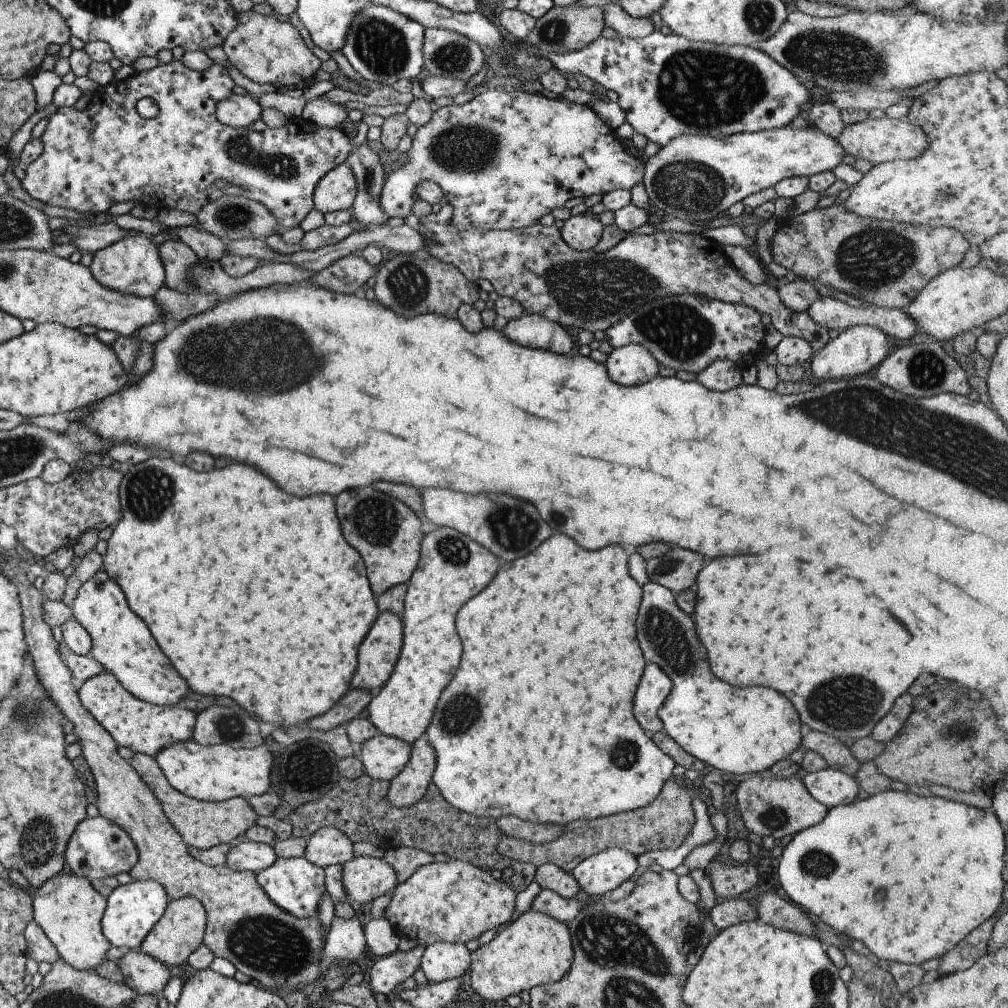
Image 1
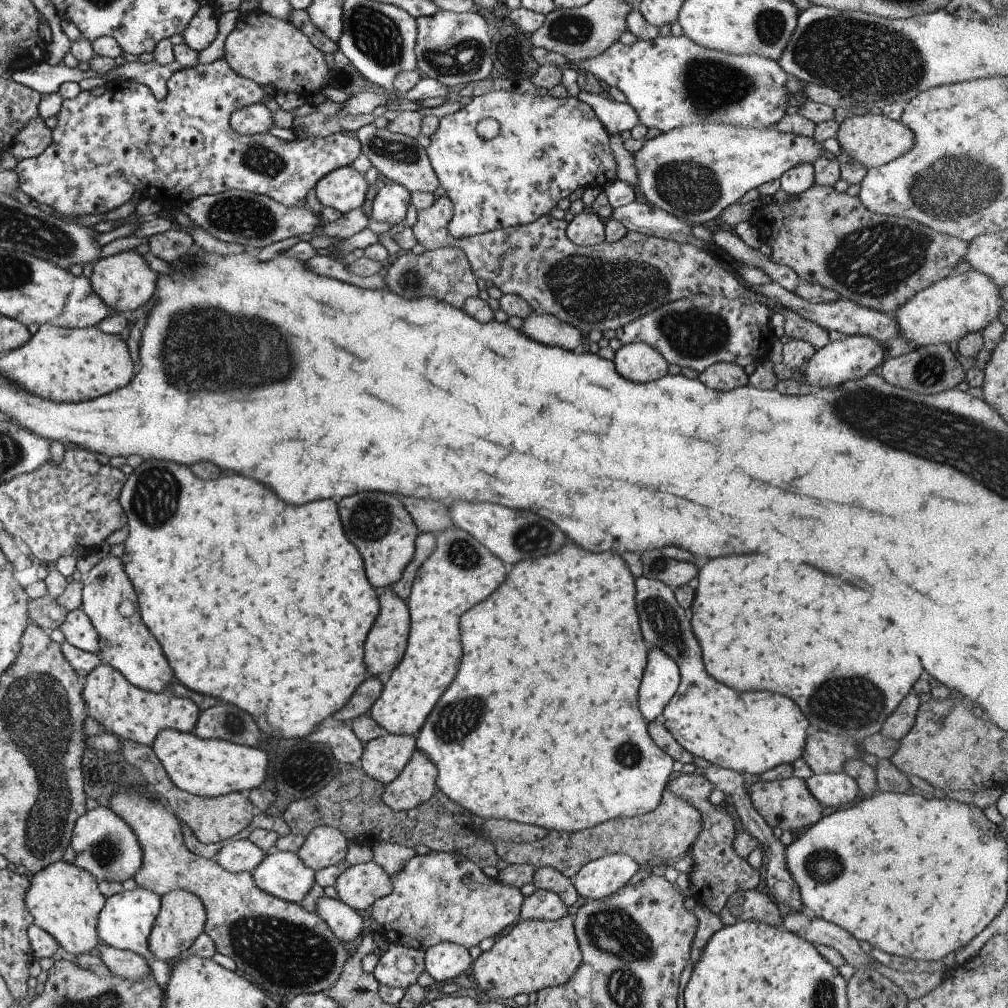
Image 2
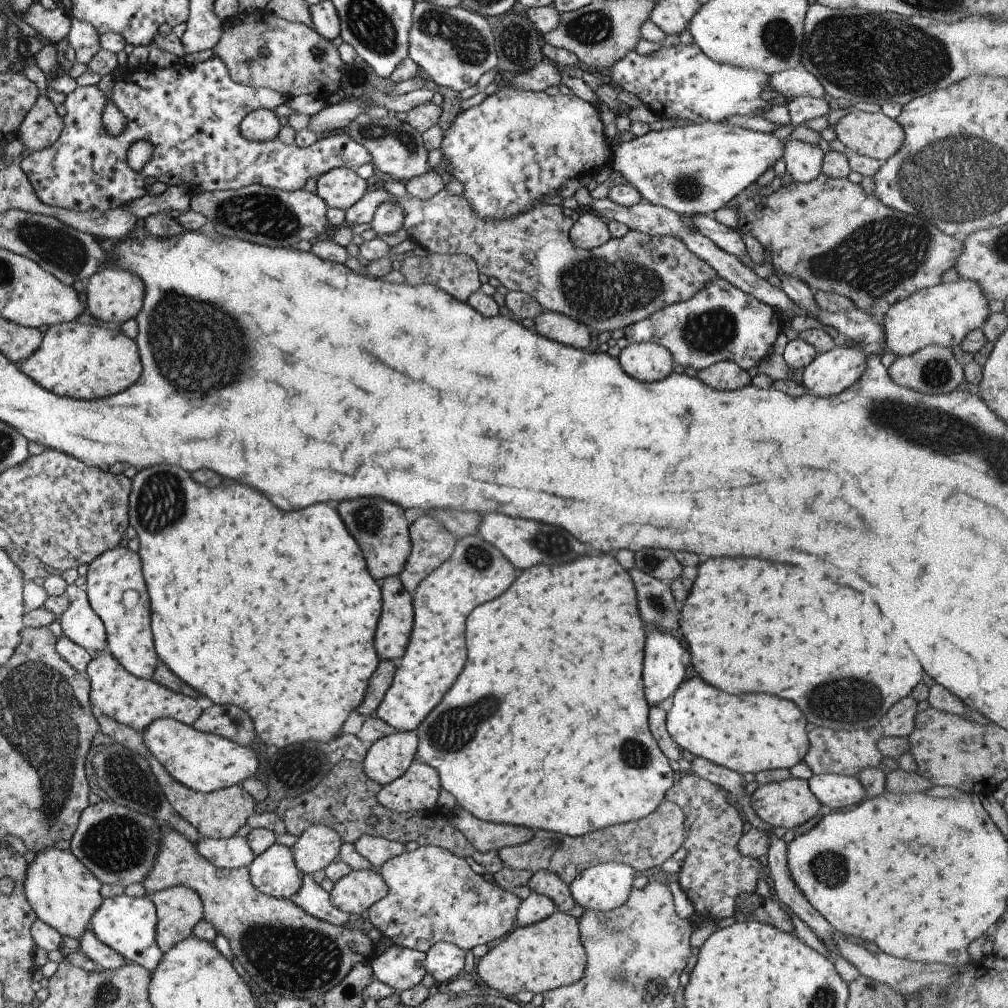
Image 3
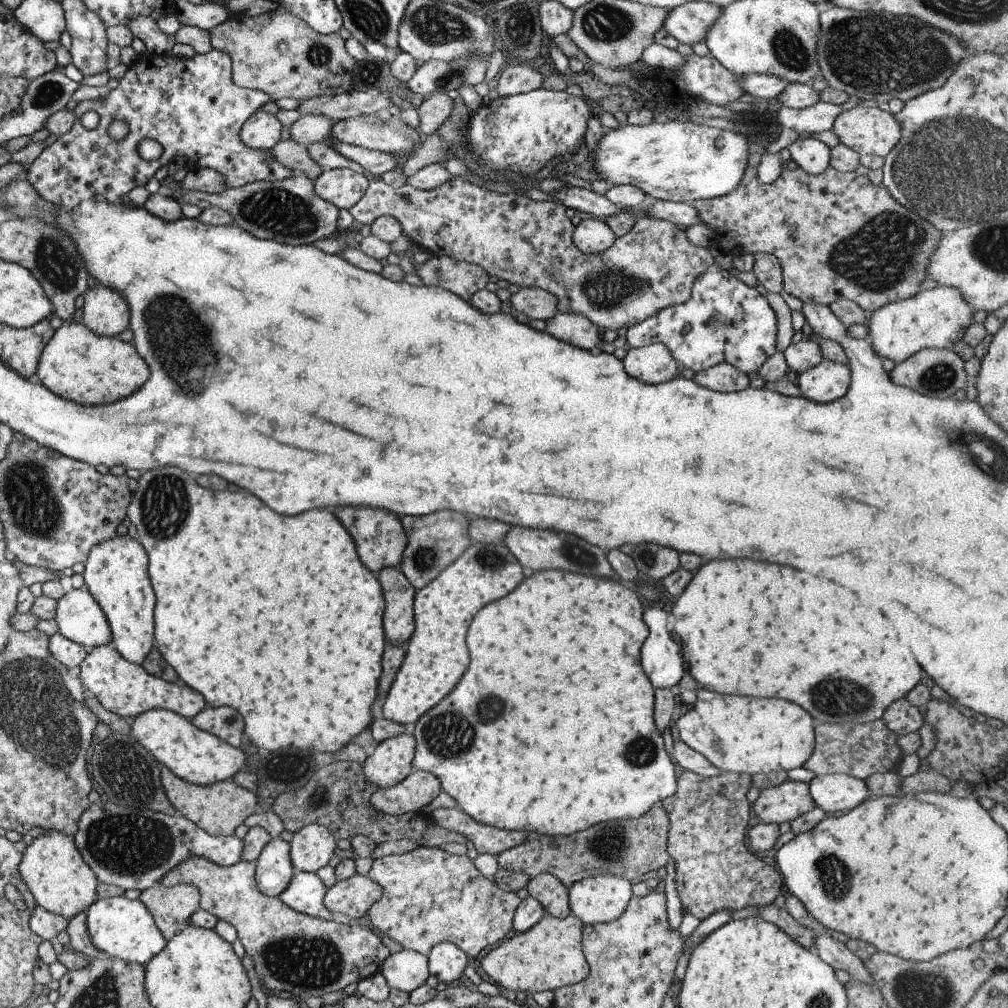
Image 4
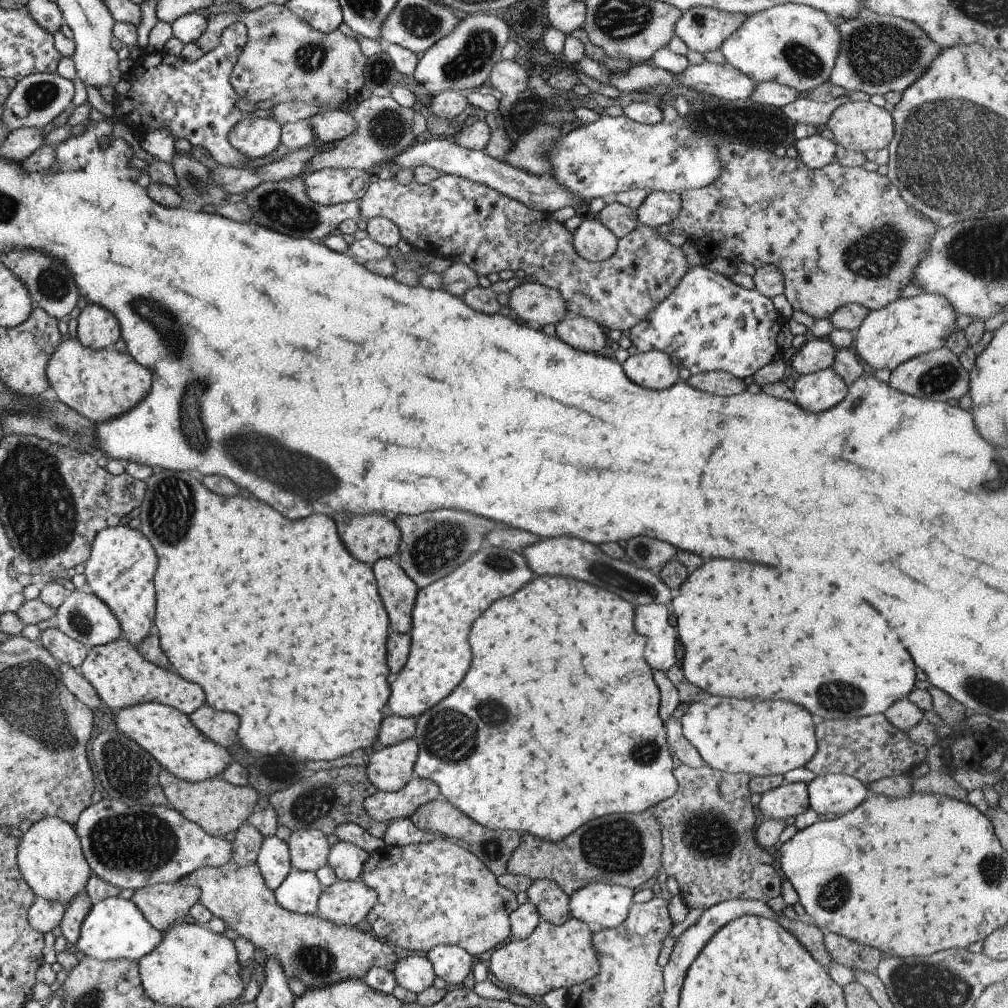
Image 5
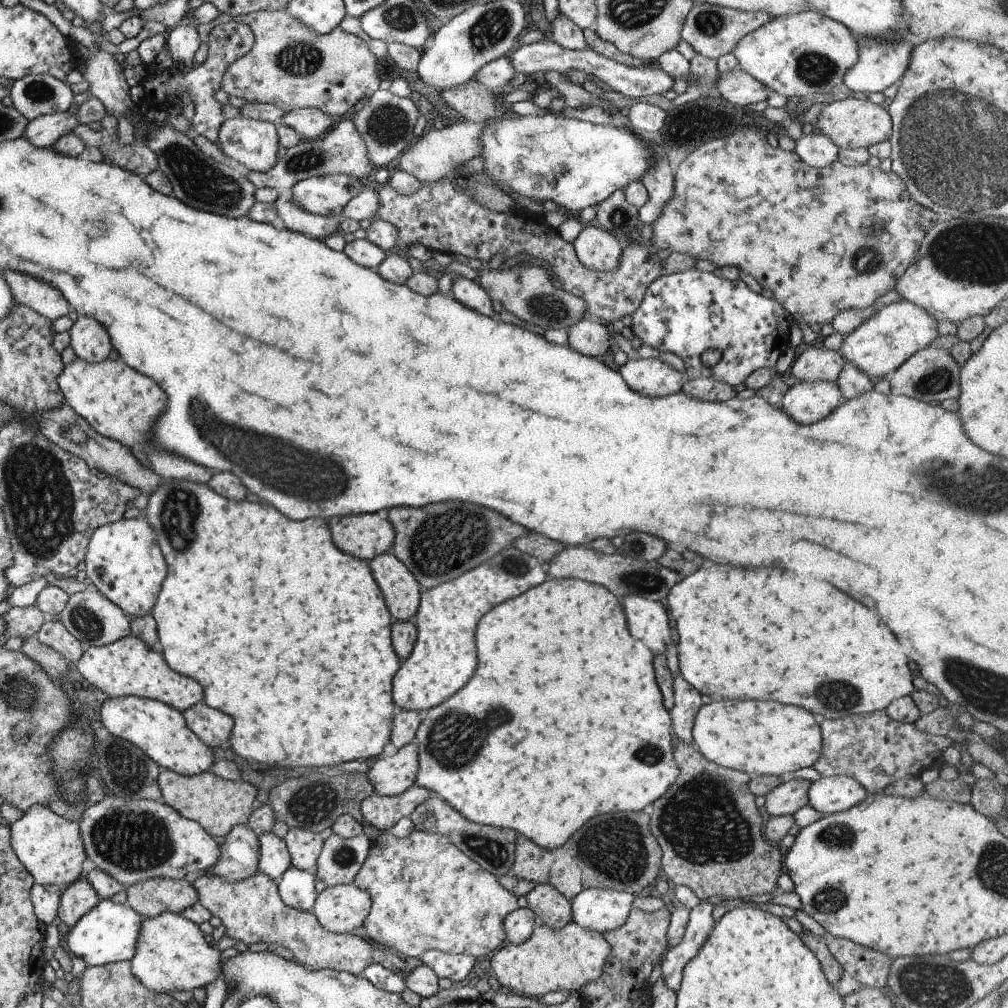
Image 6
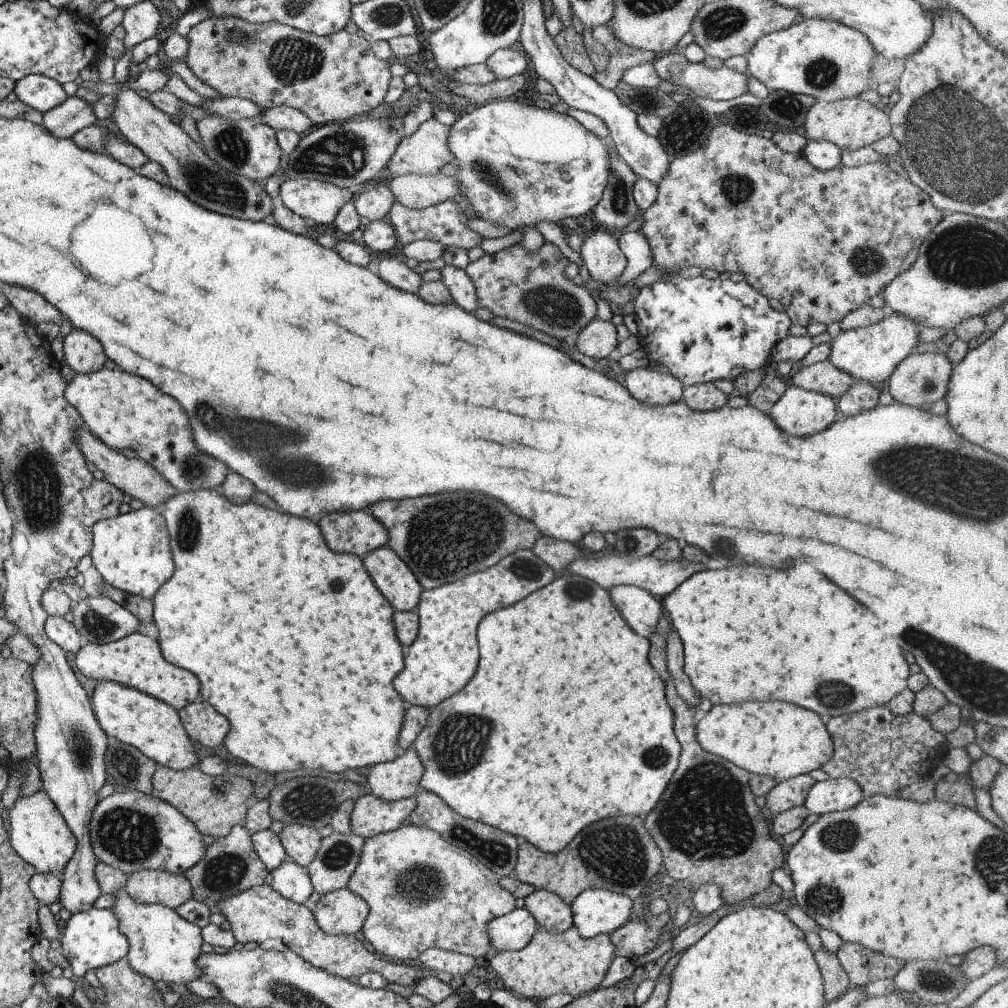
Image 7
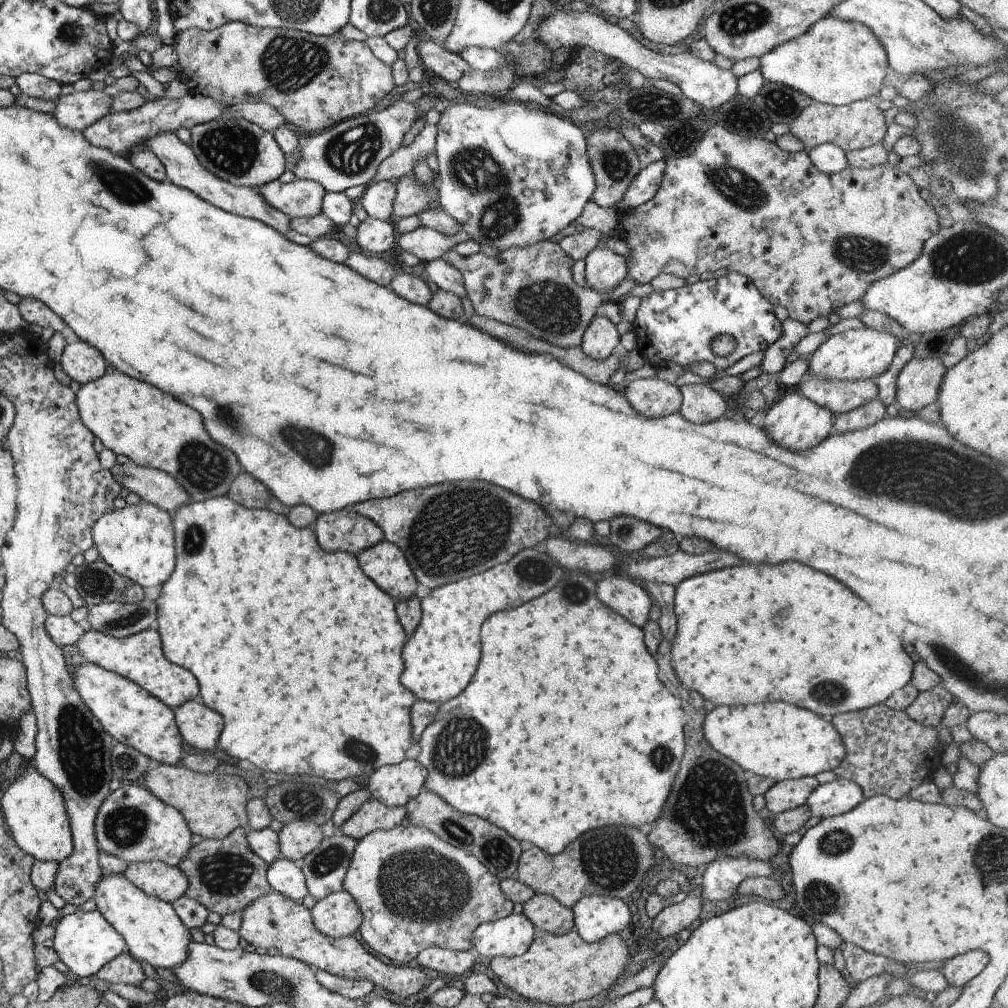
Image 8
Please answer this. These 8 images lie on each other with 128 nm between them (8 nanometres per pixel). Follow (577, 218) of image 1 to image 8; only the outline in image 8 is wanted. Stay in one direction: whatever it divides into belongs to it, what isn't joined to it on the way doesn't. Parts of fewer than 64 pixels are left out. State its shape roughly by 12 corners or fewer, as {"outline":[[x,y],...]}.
{"outline":[[603,243],[584,258],[584,279],[599,294],[626,276],[626,260]]}

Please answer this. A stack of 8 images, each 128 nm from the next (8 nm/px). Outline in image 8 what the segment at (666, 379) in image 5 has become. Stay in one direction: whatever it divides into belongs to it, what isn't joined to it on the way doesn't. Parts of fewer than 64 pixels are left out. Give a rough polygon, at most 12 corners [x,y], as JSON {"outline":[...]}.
{"outline":[[653,377],[623,384],[637,414],[661,418],[679,410],[676,385]]}

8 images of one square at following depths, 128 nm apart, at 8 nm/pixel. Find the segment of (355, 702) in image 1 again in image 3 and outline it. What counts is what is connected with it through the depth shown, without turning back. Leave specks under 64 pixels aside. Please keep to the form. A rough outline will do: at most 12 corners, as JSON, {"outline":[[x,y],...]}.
{"outline":[[378,662],[355,711],[374,716],[391,684],[396,662]]}

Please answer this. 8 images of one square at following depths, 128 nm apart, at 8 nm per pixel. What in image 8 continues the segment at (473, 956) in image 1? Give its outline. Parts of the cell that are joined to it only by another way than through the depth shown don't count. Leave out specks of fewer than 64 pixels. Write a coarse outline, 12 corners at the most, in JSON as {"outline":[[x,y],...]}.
{"outline":[[536,933],[493,957],[501,984],[568,1006],[605,993],[630,959],[616,933]]}

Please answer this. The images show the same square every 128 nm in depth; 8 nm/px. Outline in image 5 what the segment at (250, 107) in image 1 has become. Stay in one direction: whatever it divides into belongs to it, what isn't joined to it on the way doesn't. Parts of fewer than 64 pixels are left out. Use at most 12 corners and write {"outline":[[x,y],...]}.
{"outline":[[242,117],[228,143],[245,159],[279,146],[280,125],[269,117]]}

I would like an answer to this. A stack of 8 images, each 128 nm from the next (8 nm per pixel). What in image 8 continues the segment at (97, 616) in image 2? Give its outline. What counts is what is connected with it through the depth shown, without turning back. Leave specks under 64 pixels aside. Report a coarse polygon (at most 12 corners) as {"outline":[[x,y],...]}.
{"outline":[[150,502],[91,525],[99,558],[141,588],[174,569],[172,517]]}

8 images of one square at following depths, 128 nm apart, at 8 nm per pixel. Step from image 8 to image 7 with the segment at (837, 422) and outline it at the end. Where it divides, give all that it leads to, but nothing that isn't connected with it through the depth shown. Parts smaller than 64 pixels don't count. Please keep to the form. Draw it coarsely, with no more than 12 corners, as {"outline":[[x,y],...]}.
{"outline":[[855,381],[836,402],[837,415],[852,417],[871,410],[879,392]]}

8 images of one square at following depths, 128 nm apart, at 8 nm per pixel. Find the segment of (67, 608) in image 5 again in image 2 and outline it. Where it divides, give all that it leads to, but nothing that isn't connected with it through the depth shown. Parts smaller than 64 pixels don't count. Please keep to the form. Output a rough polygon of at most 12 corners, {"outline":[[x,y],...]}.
{"outline":[[79,607],[58,627],[64,640],[88,653],[98,634]]}

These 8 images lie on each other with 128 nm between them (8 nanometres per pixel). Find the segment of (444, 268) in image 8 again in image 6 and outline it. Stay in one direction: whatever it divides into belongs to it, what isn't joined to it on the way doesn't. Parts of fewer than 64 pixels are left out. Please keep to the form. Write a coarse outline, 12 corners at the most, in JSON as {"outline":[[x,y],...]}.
{"outline":[[453,277],[449,295],[463,306],[495,316],[491,300],[471,279]]}

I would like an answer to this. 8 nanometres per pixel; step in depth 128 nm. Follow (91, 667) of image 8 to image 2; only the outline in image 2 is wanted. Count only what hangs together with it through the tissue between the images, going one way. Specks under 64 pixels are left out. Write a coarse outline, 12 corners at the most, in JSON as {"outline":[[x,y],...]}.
{"outline":[[161,729],[150,746],[169,780],[198,797],[265,778],[256,747]]}

